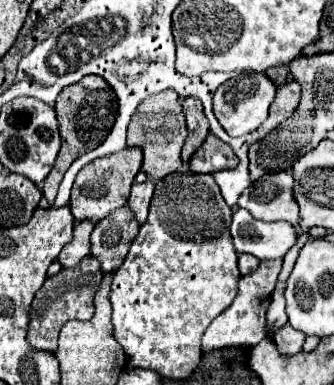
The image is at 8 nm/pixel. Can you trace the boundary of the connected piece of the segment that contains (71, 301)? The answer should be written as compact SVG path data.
M84 257L78 267L62 269L58 275L48 277L40 291L36 293L30 307L30 325L28 325L28 343L46 353L56 353L56 341L62 325L70 319L88 321L94 315L94 295L102 281L100 265L94 257Z

